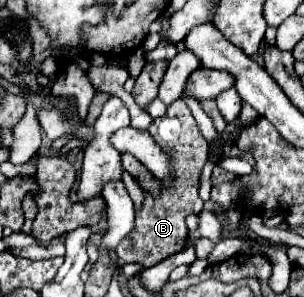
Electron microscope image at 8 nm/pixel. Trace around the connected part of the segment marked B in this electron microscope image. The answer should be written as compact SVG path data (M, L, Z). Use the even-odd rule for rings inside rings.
M155 119L153 125L149 127L149 133L155 137L155 141L163 147L163 151L167 151L173 157L175 187L173 189L163 187L163 195L159 199L153 199L149 195L145 197L145 205L135 213L135 229L115 249L121 265L123 263L139 263L143 267L153 267L159 261L167 259L169 255L183 251L187 247L185 217L203 209L203 201L199 197L199 175L201 175L201 169L203 169L203 165L207 161L207 153L209 153L209 145L207 145L205 137L201 137L195 121L191 121L189 125L191 127L187 129L187 133L181 133L181 135L161 133L159 119Z

